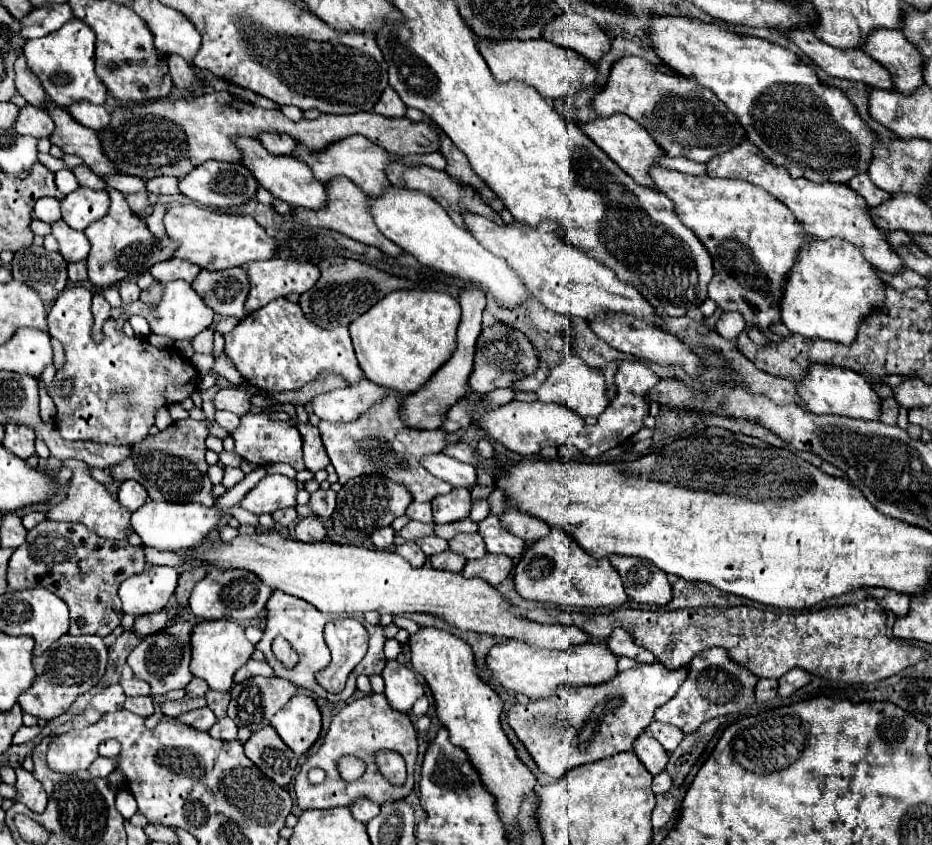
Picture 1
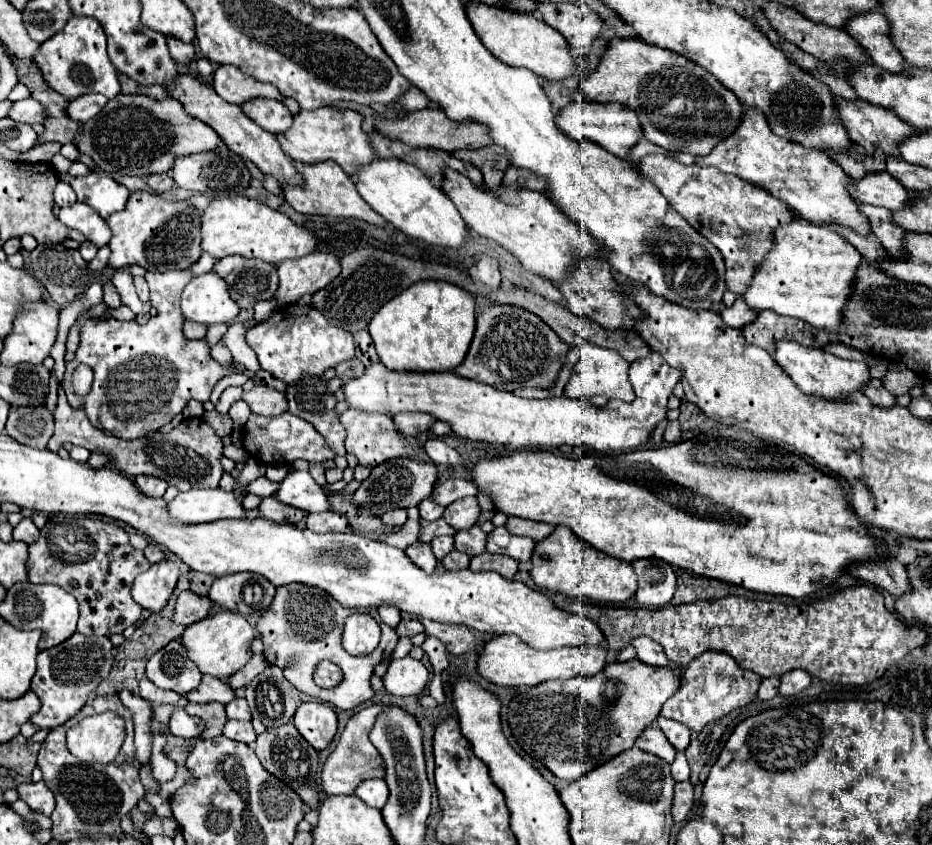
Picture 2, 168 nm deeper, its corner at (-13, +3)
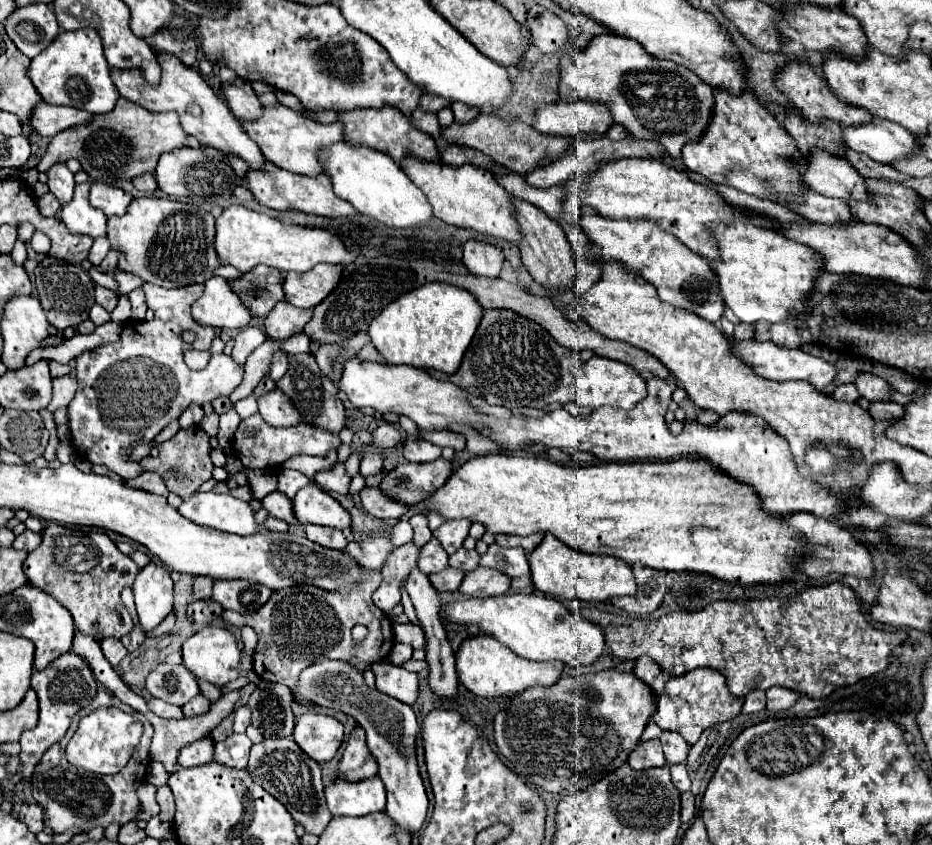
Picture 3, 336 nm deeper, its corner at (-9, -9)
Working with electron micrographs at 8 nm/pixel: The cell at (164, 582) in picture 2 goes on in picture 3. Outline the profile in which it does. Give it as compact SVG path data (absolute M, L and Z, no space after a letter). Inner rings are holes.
M150 563L138 573L132 591L138 619L146 633L152 633L172 611L172 585L170 573L158 563Z

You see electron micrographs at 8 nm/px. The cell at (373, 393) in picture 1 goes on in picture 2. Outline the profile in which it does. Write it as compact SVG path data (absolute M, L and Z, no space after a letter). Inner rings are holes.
M658 353L637 359L630 364L629 379L636 399L632 403L608 401L604 407L594 407L588 399L522 399L490 385L458 377L450 371L440 373L398 373L386 369L380 361L364 369L356 379L346 381L344 393L352 409L366 413L430 413L438 421L452 425L456 437L482 441L488 445L510 445L514 449L550 449L560 445L586 443L594 451L630 451L644 447L656 425L666 417L668 397L672 395L682 373L666 365Z

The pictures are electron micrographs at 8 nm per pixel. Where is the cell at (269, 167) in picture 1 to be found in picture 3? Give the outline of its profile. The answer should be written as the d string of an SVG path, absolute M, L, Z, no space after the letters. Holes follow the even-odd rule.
M158 57L158 61L162 65L162 81L156 87L146 85L146 81L142 79L142 75L138 71L112 69L110 77L112 77L116 89L120 91L120 97L124 97L136 105L142 105L144 109L150 109L150 111L176 111L180 115L182 129L188 135L194 135L202 145L214 147L222 153L236 155L236 157L244 159L250 169L262 171L266 159L262 157L260 147L248 137L248 133L242 129L240 121L232 115L228 105L208 87L208 83L200 77L200 73L194 69L186 69L186 65L178 65L178 61L174 61L174 57Z

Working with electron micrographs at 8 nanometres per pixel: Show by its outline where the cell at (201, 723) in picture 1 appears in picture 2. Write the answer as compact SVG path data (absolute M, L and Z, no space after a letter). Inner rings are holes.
M176 709L172 713L172 719L170 719L170 731L176 737L192 739L192 737L198 737L204 731L204 721L188 715L184 709Z

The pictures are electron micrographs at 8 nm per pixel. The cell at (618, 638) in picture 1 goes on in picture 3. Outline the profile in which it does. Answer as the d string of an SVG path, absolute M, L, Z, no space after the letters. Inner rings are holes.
M640 655L636 661L634 661L634 675L640 677L646 685L650 685L654 689L654 693L662 693L662 687L664 687L664 673L662 669L656 665L654 659L650 659L648 655Z

